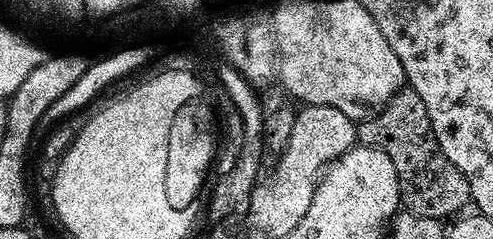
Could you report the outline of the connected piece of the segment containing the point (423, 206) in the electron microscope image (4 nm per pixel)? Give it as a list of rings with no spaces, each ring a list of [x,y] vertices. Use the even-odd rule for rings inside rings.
[[[407,86],[397,92],[380,115],[372,120],[360,121],[357,124],[357,138],[362,145],[383,150],[383,154],[395,162],[404,211],[445,222],[464,213],[468,209],[465,207],[470,207],[467,178],[463,178],[463,174],[459,174],[459,166],[443,154],[435,138],[427,106],[423,106],[423,98],[419,98],[412,88]]]

